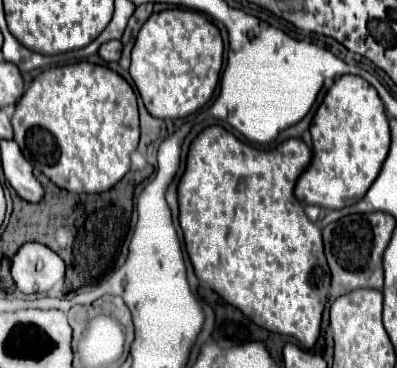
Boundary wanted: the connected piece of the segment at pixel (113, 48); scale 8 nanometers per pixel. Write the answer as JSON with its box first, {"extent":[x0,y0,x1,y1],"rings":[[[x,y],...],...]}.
{"extent":[100,41,122,63],"rings":[[[108,41],[106,45],[100,47],[100,57],[110,63],[110,61],[118,61],[120,59],[120,53],[122,53],[122,43],[120,41]]]}

